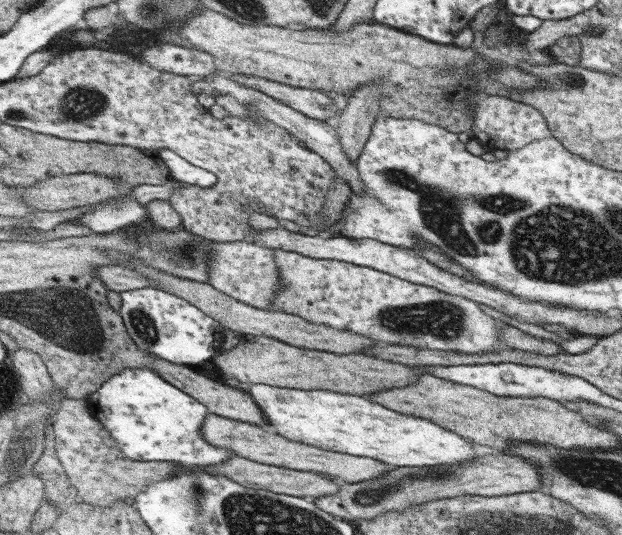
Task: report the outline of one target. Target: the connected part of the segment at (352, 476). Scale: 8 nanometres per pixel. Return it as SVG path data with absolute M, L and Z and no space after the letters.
M206 415L204 425L202 425L202 435L212 445L232 449L234 457L242 457L242 459L250 459L250 461L264 463L264 465L274 465L274 467L290 467L292 471L294 469L296 471L316 471L316 473L324 473L324 477L330 475L330 479L334 479L334 481L346 481L348 485L370 483L374 479L386 477L392 471L390 465L374 461L374 459L316 449L316 447L310 447L310 445L302 445L298 441L286 439L278 433L266 433L258 425L240 423L240 421L234 421L234 419L224 419L220 415Z

